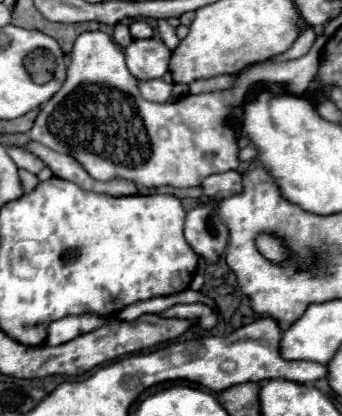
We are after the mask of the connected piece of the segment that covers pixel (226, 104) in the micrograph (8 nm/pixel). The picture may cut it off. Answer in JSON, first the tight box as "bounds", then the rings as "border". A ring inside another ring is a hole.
{"bounds":[28,32,326,188],"border":[[[84,32],[78,36],[72,48],[72,62],[68,66],[68,76],[62,84],[62,88],[42,104],[42,110],[28,132],[30,140],[40,142],[48,146],[54,152],[68,154],[76,158],[82,168],[96,180],[108,182],[108,180],[128,180],[134,182],[136,186],[146,186],[146,188],[158,188],[158,186],[174,186],[174,188],[188,188],[188,186],[198,186],[202,184],[204,178],[218,174],[218,172],[228,172],[236,170],[240,166],[238,160],[238,136],[236,136],[236,124],[234,124],[234,110],[242,108],[246,100],[250,98],[252,90],[256,84],[278,84],[286,88],[290,94],[304,94],[306,88],[312,84],[316,70],[318,70],[318,58],[320,52],[326,44],[326,36],[320,36],[312,50],[290,62],[260,62],[250,66],[248,70],[242,72],[238,78],[236,86],[232,90],[224,92],[210,92],[210,94],[198,94],[192,96],[188,94],[186,98],[180,98],[176,102],[166,102],[166,104],[156,104],[148,102],[140,96],[138,90],[138,80],[128,72],[126,62],[124,62],[124,52],[122,48],[104,32]]]}

